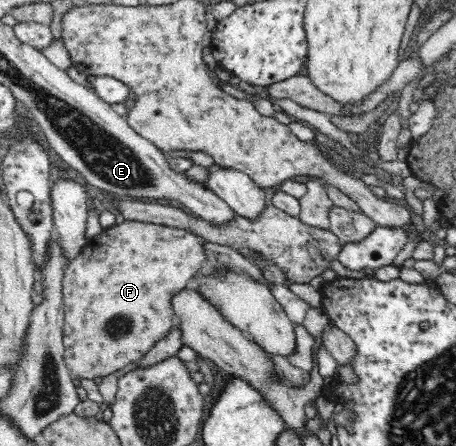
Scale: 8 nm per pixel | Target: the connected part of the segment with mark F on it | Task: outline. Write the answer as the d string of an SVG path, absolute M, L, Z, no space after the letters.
M124 220L89 238L83 250L69 262L62 279L64 358L71 375L91 380L113 375L142 358L162 340L177 322L171 298L188 288L206 252L204 239L192 231L139 220Z

